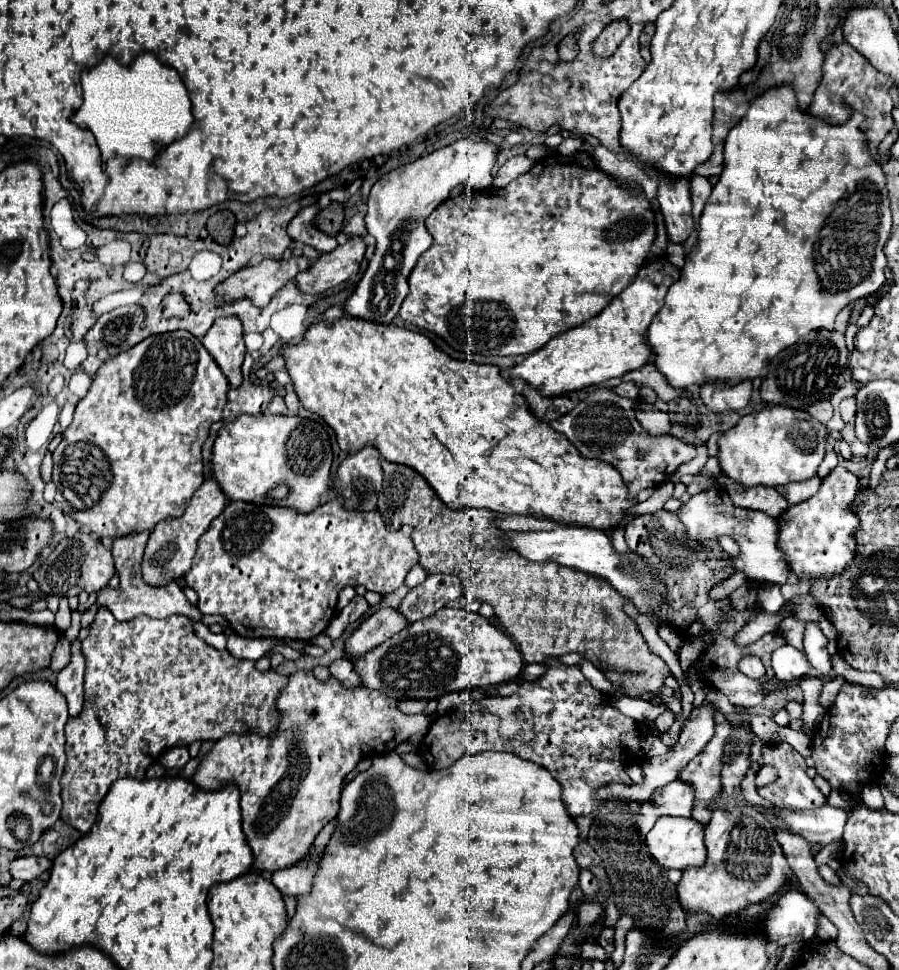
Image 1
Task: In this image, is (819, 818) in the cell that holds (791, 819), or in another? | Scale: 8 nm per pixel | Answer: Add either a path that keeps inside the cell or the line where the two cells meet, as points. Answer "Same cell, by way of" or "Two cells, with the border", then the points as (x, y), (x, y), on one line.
Same cell, by way of (819, 822)

